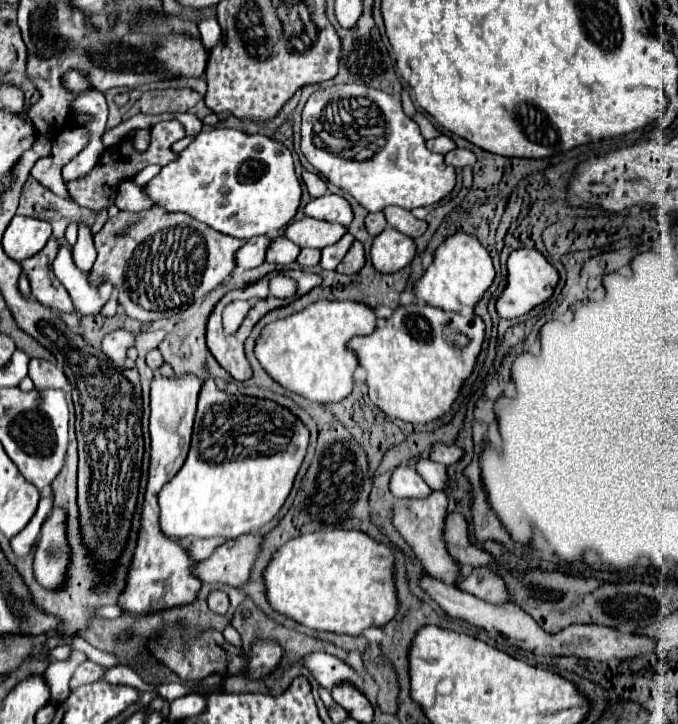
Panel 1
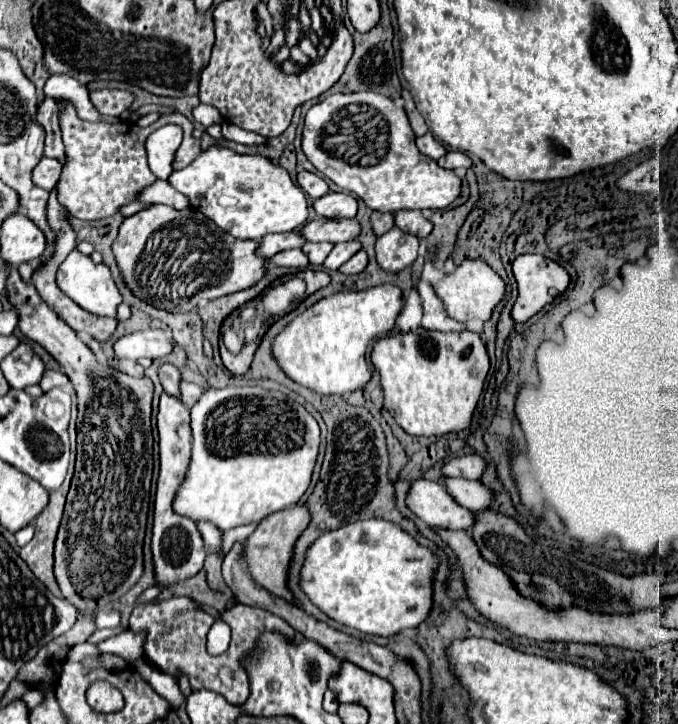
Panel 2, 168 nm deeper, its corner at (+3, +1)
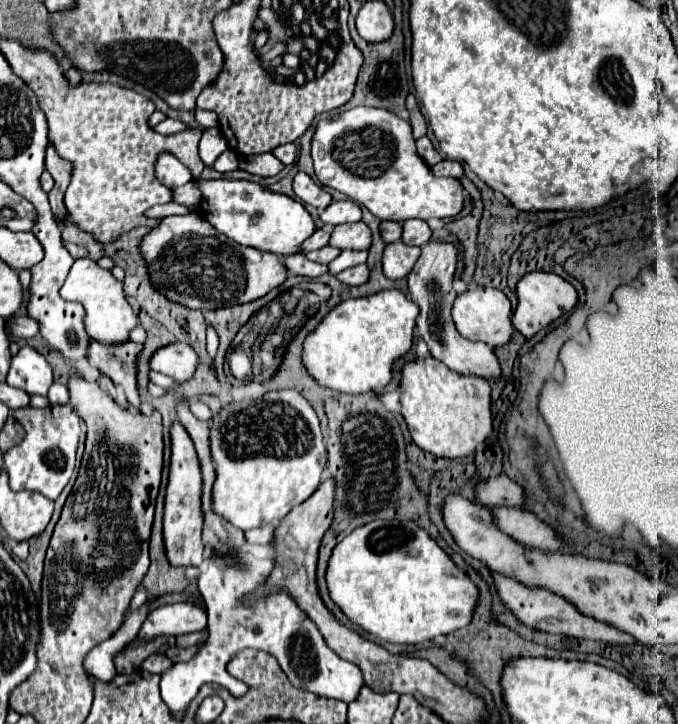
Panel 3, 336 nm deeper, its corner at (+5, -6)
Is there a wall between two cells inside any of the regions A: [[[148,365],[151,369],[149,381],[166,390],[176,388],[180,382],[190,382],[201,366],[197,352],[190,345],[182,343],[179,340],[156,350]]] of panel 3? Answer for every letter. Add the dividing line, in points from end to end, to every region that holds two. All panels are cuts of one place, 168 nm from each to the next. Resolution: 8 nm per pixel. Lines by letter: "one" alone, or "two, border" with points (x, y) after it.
A: two, border (151, 370), (160, 371), (179, 382)

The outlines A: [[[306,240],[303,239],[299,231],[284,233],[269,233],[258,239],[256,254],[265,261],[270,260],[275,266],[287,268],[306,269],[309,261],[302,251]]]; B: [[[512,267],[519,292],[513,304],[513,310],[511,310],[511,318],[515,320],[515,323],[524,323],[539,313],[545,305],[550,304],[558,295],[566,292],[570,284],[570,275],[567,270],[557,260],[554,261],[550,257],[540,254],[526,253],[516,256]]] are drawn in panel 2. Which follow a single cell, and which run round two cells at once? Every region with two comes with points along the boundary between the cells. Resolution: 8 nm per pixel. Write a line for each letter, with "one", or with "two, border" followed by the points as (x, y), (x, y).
A: two, border (301, 249), (293, 247), (277, 251), (269, 259)
B: one

